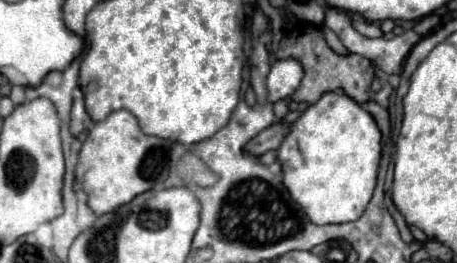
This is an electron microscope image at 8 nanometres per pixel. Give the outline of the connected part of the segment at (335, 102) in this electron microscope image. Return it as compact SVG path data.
M325 93L291 127L277 149L287 191L315 225L357 221L373 197L382 134L375 119L345 93Z

